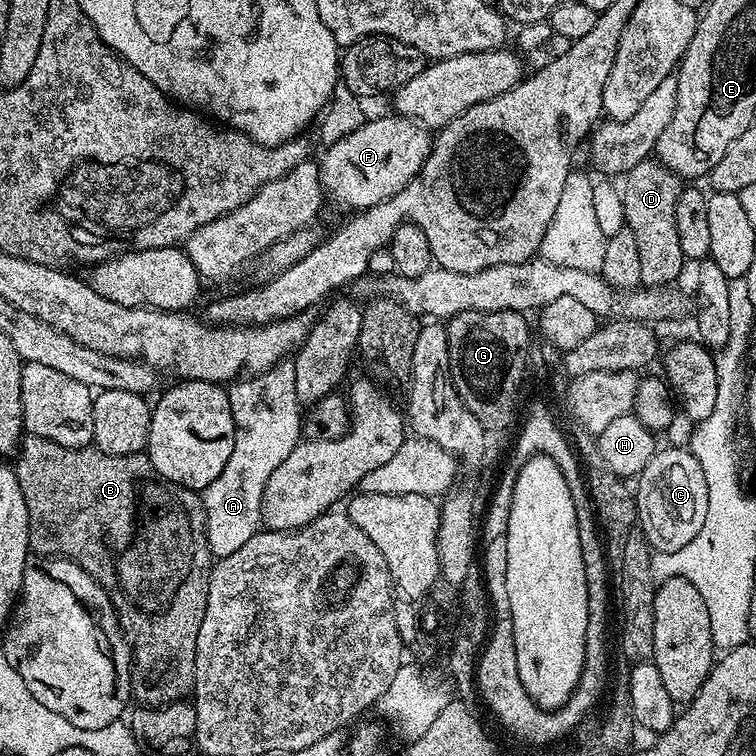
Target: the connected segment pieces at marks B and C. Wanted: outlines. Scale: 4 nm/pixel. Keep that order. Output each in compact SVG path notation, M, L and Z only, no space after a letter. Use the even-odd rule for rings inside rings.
M25 435L15 453L15 460L14 471L18 478L18 486L22 490L22 498L26 498L29 549L33 553L40 552L36 554L44 558L63 558L82 566L82 570L89 572L104 587L104 591L107 592L108 598L112 602L112 609L116 612L116 619L121 629L130 637L132 696L135 703L146 708L160 708L163 704L173 704L176 700L191 697L196 686L198 626L202 626L202 618L206 614L206 598L214 563L214 557L206 538L206 510L201 493L162 478L162 474L158 474L158 470L154 470L150 458L144 452L135 452L125 456L108 456L94 446L67 448L58 446L58 442L50 442L50 438Z
M661 447L640 471L636 480L636 519L648 544L657 552L679 550L702 529L706 517L706 477L687 447Z

